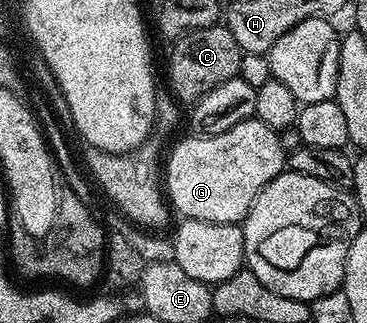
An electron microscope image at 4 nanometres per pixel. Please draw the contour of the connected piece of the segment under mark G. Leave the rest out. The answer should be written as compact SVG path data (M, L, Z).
M248 118L235 128L227 128L219 136L188 136L173 151L168 151L163 166L163 182L167 187L167 198L172 209L185 218L204 222L240 223L249 214L255 196L271 180L275 180L287 166L287 153L280 143L280 133L256 118Z

